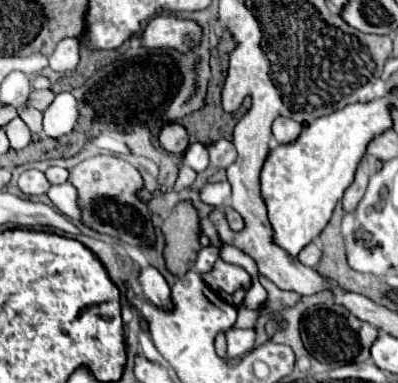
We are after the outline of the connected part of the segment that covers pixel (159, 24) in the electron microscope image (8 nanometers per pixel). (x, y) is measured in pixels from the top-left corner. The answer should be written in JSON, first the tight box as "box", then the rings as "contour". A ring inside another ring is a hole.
{"box":[140,16,200,52],"contour":[[[156,16],[148,22],[140,38],[148,48],[176,48],[180,52],[186,52],[192,42],[200,40],[200,26],[192,20]]]}

